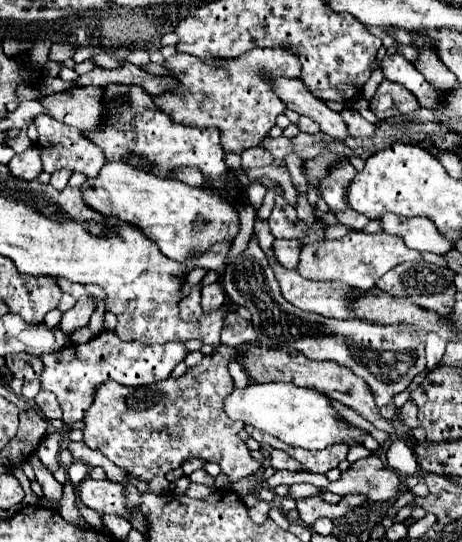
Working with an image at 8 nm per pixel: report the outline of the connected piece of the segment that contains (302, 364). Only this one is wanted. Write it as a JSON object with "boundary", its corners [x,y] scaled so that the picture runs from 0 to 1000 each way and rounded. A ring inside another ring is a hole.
{"boundary":[[[545,637],[528,659],[524,659],[524,673],[537,685],[537,692],[554,703],[554,707],[589,707],[589,703],[615,703],[615,707],[636,707],[636,710],[684,710],[684,718],[693,718],[697,725],[710,725],[710,732],[736,740],[740,747],[766,755],[775,766],[784,766],[792,777],[801,777],[814,792],[840,799],[844,806],[857,806],[857,788],[848,777],[831,773],[810,744],[810,729],[797,718],[797,707],[766,692],[753,677],[723,670],[723,666],[675,666],[667,659],[658,659],[649,648],[615,640],[615,644],[571,644],[558,637]]]}

